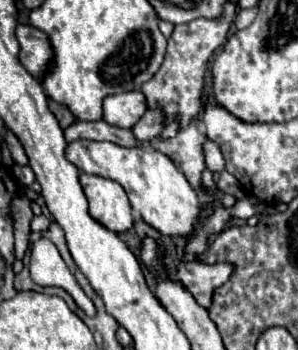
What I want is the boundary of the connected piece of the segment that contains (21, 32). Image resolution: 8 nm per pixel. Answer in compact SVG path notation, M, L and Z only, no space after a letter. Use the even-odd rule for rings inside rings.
M18 25L16 37L20 43L20 63L26 67L30 75L42 81L54 59L48 35L32 25Z

